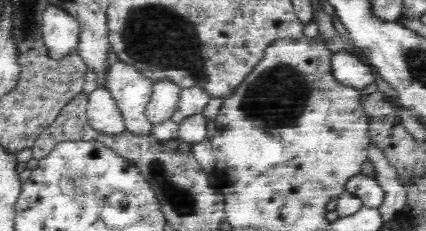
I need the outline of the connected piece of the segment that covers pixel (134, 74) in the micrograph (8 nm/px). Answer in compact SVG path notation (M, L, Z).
M110 41L107 51L105 87L119 106L126 129L135 135L150 135L152 123L147 119L146 107L153 82L135 67L119 60Z

